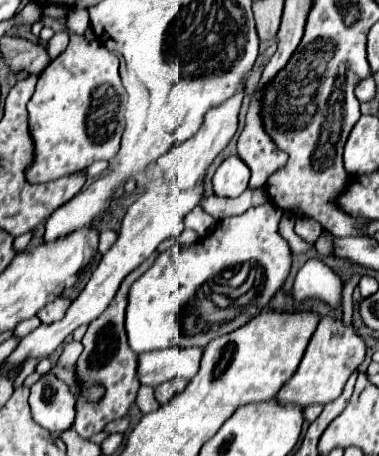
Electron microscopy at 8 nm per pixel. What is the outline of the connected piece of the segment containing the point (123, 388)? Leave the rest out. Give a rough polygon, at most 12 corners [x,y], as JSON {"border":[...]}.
{"border":[[156,255],[132,271],[108,311],[88,325],[76,365],[82,388],[74,429],[100,433],[136,403],[138,357],[124,331],[132,283]]}

